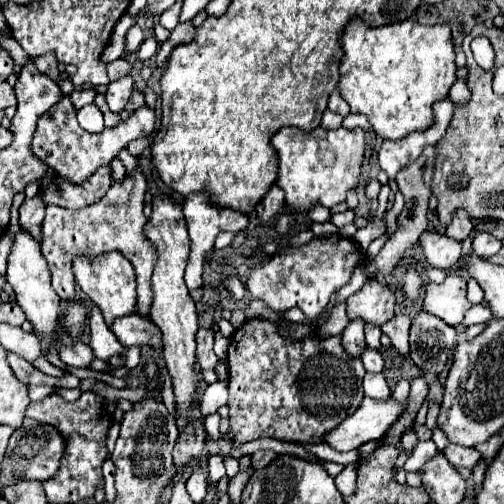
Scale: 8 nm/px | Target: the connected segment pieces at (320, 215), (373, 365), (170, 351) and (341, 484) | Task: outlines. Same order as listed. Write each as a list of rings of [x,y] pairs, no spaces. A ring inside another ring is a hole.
[[[312,205],[310,211],[308,211],[308,215],[310,215],[312,221],[320,221],[320,223],[324,223],[324,221],[330,219],[330,209],[324,207],[324,205]]]
[[[366,347],[360,359],[362,359],[366,371],[370,371],[370,373],[380,373],[384,369],[384,359],[382,359],[382,355],[376,349]]]
[[[164,197],[152,199],[152,217],[144,225],[144,235],[150,243],[154,243],[158,261],[152,271],[152,307],[150,307],[150,319],[154,325],[162,331],[162,353],[168,367],[168,373],[172,377],[172,387],[176,395],[176,411],[186,417],[192,411],[190,399],[196,391],[196,383],[200,379],[196,371],[196,331],[198,331],[198,315],[196,305],[188,293],[188,287],[184,283],[184,269],[188,263],[190,253],[190,237],[186,231],[186,221],[182,213],[182,205],[176,203],[174,197],[168,197],[168,203],[164,203]]]
[[[352,463],[352,465],[346,465],[344,471],[334,479],[336,487],[340,489],[340,493],[342,493],[344,499],[350,497],[354,493],[354,489],[356,489],[356,473],[358,473],[358,465]]]

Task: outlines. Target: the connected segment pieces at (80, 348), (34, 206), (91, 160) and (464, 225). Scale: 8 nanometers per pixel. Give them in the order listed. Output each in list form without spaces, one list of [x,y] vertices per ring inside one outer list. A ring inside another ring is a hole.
[[[76,343],[72,347],[60,345],[58,355],[68,367],[88,367],[88,363],[94,359],[92,349],[88,345],[84,345],[84,343]]]
[[[40,195],[26,199],[20,205],[20,227],[26,229],[34,239],[40,239],[44,209],[46,209],[46,203],[40,199]]]
[[[64,95],[60,99],[60,103],[56,103],[46,115],[42,115],[38,119],[38,127],[36,127],[30,149],[40,161],[48,163],[54,171],[58,171],[60,177],[68,179],[70,183],[80,185],[98,167],[108,165],[120,153],[120,149],[124,149],[130,141],[134,141],[138,137],[144,137],[144,135],[150,135],[154,129],[156,129],[156,113],[148,105],[142,105],[140,109],[136,109],[128,119],[124,119],[114,129],[104,129],[102,133],[92,135],[78,125],[76,109],[70,103],[70,97]]]
[[[456,211],[452,225],[448,225],[448,229],[446,229],[446,235],[456,239],[458,243],[462,243],[464,239],[470,237],[472,229],[474,229],[474,225],[470,223],[470,215],[466,211]]]

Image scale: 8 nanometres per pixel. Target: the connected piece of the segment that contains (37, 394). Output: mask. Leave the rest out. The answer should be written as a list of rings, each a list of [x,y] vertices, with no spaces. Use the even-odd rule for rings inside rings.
[[[38,385],[38,386],[28,386],[28,395],[31,401],[40,401],[44,399],[46,395],[54,393],[54,389],[51,386],[47,385]]]

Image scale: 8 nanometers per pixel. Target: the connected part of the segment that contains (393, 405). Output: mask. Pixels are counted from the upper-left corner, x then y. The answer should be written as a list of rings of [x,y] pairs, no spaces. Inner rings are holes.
[[[364,397],[362,405],[358,407],[358,411],[354,415],[350,415],[348,419],[344,419],[344,423],[340,423],[340,427],[334,427],[334,431],[328,431],[328,435],[324,435],[324,443],[328,443],[332,449],[336,451],[352,451],[358,449],[360,445],[368,443],[368,441],[378,441],[386,435],[386,431],[402,417],[402,413],[406,411],[406,407],[402,409],[400,403],[396,403],[392,397],[388,401],[374,401]]]

